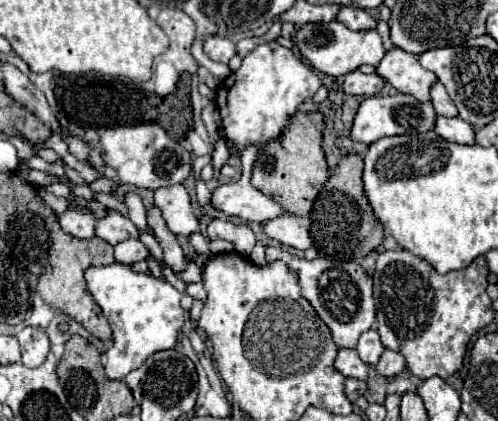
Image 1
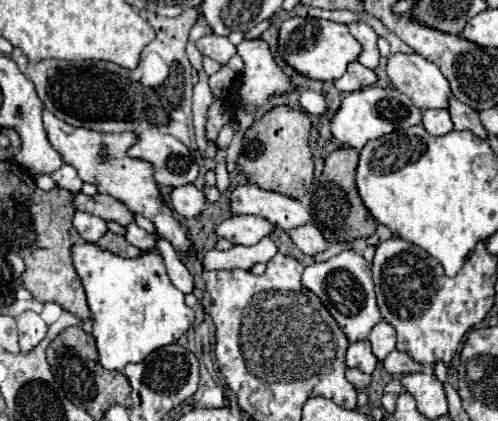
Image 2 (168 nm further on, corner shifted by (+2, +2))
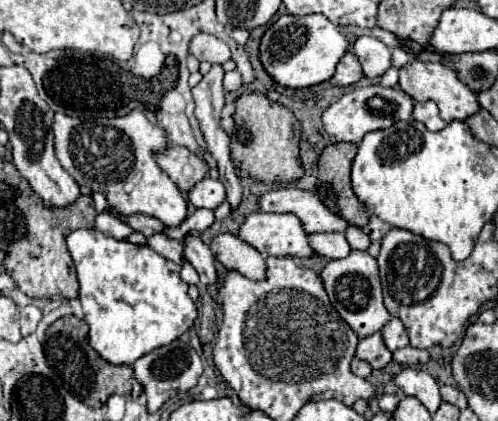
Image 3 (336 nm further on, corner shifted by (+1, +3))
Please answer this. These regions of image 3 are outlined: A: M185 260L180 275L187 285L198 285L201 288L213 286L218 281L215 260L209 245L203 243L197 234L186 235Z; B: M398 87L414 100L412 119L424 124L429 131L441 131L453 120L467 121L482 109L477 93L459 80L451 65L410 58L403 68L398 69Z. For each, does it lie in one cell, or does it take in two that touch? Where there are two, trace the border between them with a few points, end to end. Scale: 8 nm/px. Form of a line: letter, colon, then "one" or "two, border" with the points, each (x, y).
A: two, border (186, 262), (197, 272), (200, 285)
B: two, border (414, 101), (430, 99), (436, 105), (440, 116), (447, 122)

